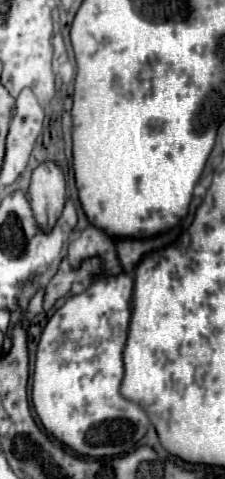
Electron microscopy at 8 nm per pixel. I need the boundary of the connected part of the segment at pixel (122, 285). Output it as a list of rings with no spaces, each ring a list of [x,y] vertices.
[[[126,273],[94,281],[84,293],[66,299],[66,303],[46,323],[38,343],[32,387],[34,409],[48,433],[82,455],[110,457],[130,453],[136,449],[138,441],[146,435],[148,429],[148,415],[144,409],[120,395],[120,381],[124,375],[122,349],[128,337],[132,287],[132,275]]]

